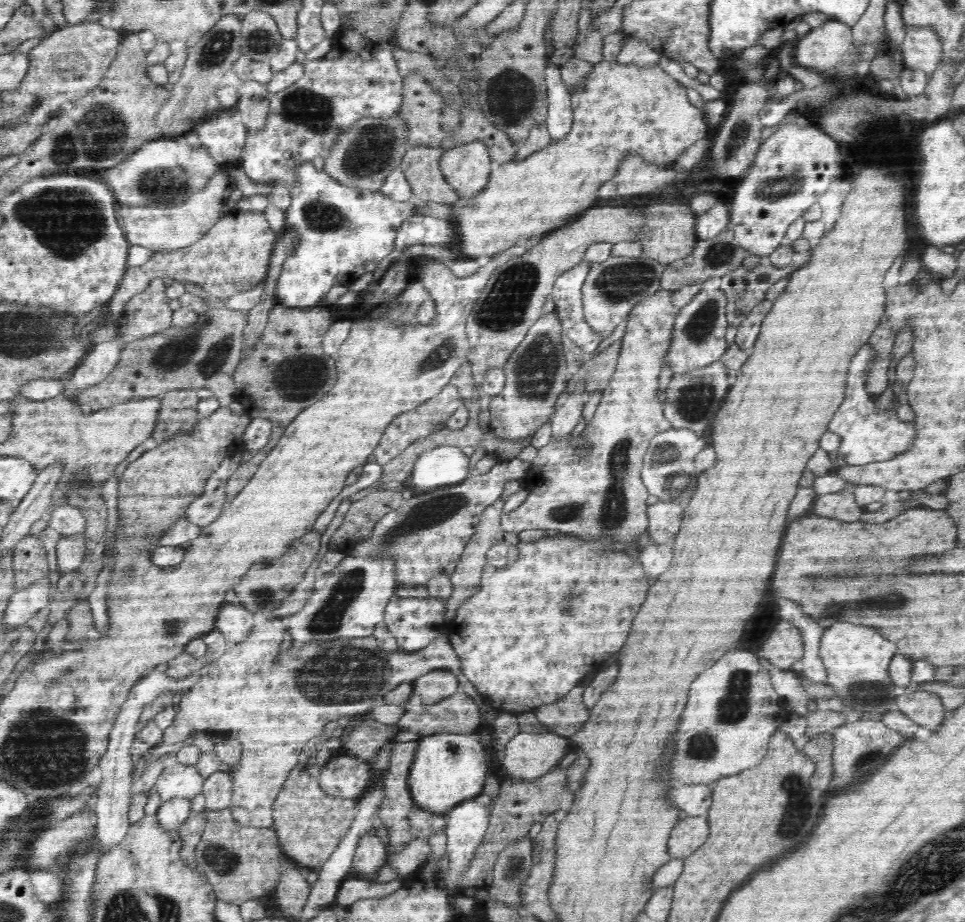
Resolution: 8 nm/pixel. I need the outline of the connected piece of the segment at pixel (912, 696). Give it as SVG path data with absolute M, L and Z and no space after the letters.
M920 690L912 693L902 692L902 694L904 696L896 698L894 709L906 714L918 726L926 726L934 730L946 718L944 706L936 694L928 694Z

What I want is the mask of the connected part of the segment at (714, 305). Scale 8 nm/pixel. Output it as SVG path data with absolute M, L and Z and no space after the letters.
M701 288L700 292L680 308L675 318L672 338L670 339L666 354L662 359L663 364L669 364L673 374L684 374L702 366L708 366L726 352L726 295L720 289L706 290Z

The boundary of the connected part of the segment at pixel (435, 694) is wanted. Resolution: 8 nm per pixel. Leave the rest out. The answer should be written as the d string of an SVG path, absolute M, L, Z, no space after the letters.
M446 669L431 670L412 683L413 692L426 705L436 704L460 689L457 676Z

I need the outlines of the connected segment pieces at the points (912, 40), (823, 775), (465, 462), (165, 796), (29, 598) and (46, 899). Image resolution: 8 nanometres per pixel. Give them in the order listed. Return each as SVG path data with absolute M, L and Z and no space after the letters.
M907 27L901 48L904 67L923 70L930 78L940 66L942 54L942 43L932 28Z
M826 731L812 736L802 749L802 752L815 764L815 771L812 774L812 780L810 780L810 784L814 788L828 790L828 786L834 778L833 748L833 732Z
M436 446L420 452L410 482L422 492L446 485L457 485L469 477L470 458L457 446Z
M176 763L162 771L154 788L161 802L166 802L176 797L193 799L203 792L204 783L205 778L195 766Z
M48 578L34 582L26 590L15 592L6 608L6 616L4 616L6 628L26 624L38 610L48 606L50 594L52 594L52 586L50 586Z
M60 865L51 871L34 866L29 868L30 883L41 902L51 905L62 900L62 895L66 892L62 873L63 867Z

